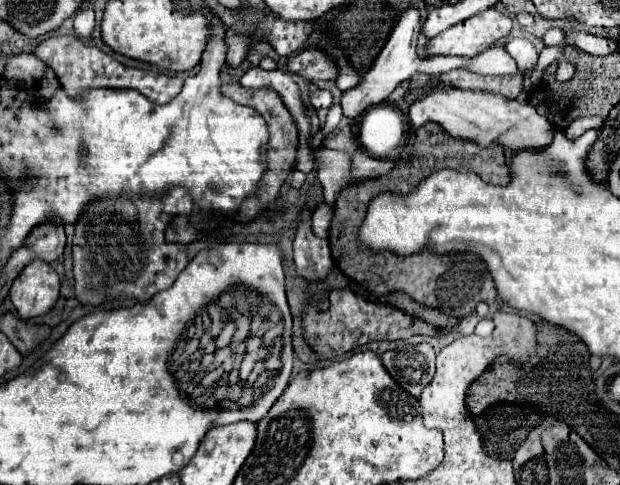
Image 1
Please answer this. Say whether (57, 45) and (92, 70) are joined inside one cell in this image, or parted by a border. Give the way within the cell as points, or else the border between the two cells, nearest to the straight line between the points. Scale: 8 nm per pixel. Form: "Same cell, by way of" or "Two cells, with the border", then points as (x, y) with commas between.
Same cell, by way of (74, 57)

